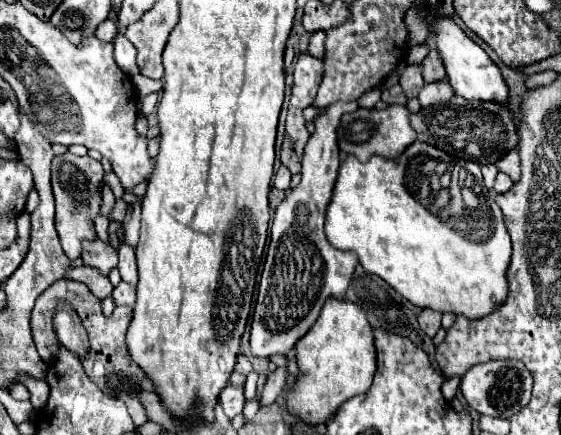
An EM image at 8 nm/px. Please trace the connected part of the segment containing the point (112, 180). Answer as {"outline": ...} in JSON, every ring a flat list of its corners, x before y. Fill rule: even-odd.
{"outline":[[113,171,105,174,103,181,105,181,105,183,112,189,117,199,122,199,125,191,120,183,120,180]]}

